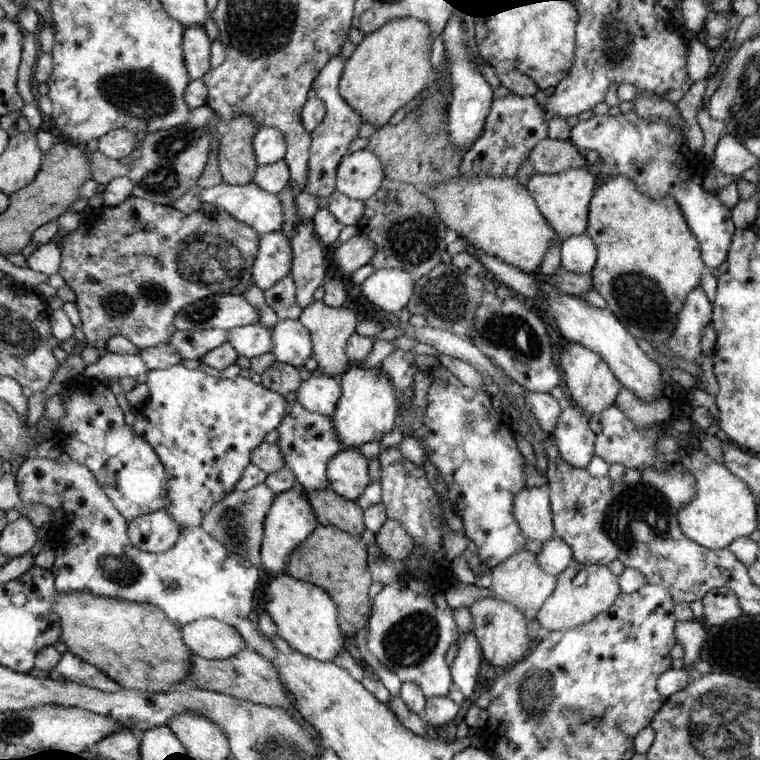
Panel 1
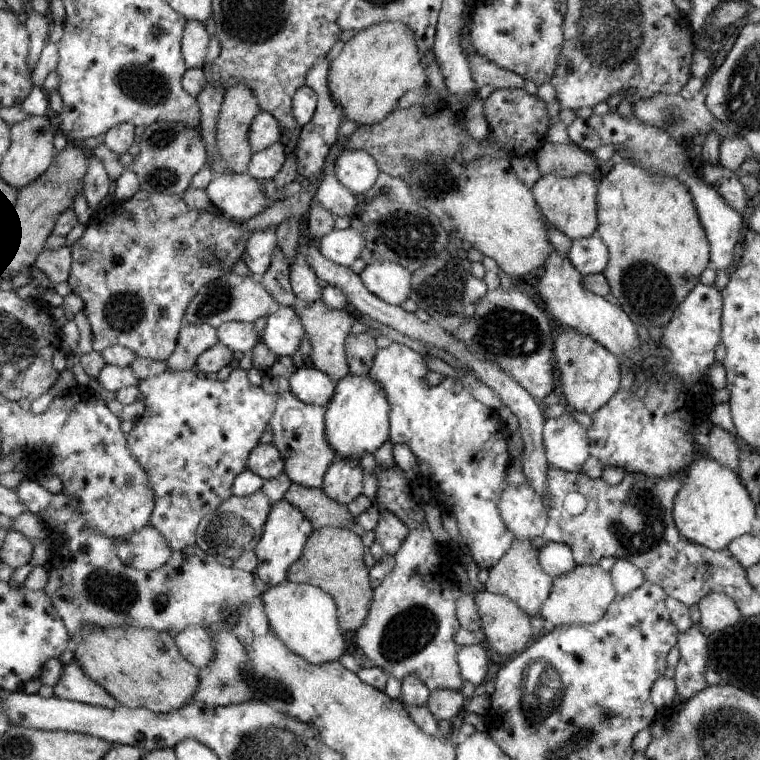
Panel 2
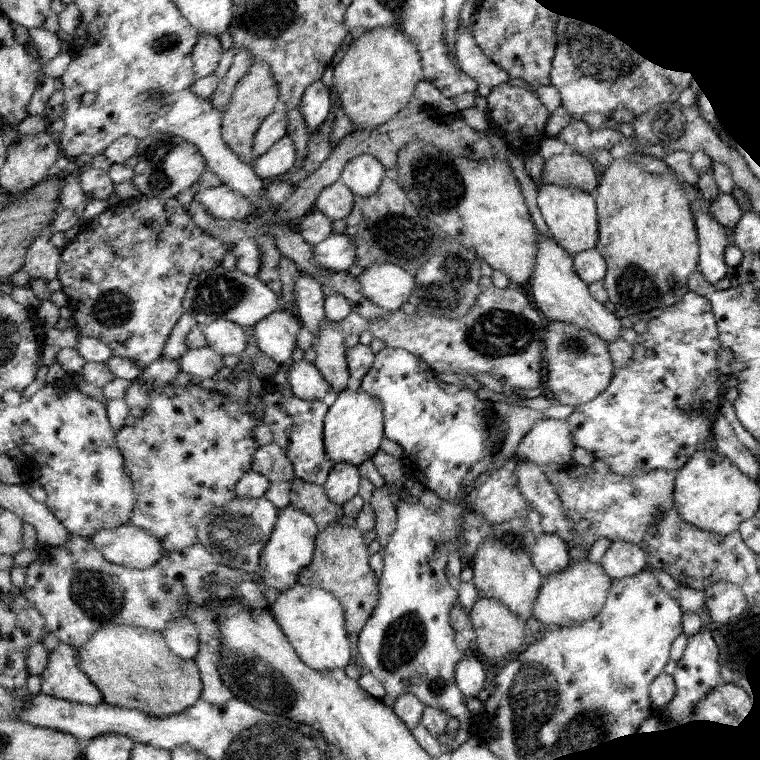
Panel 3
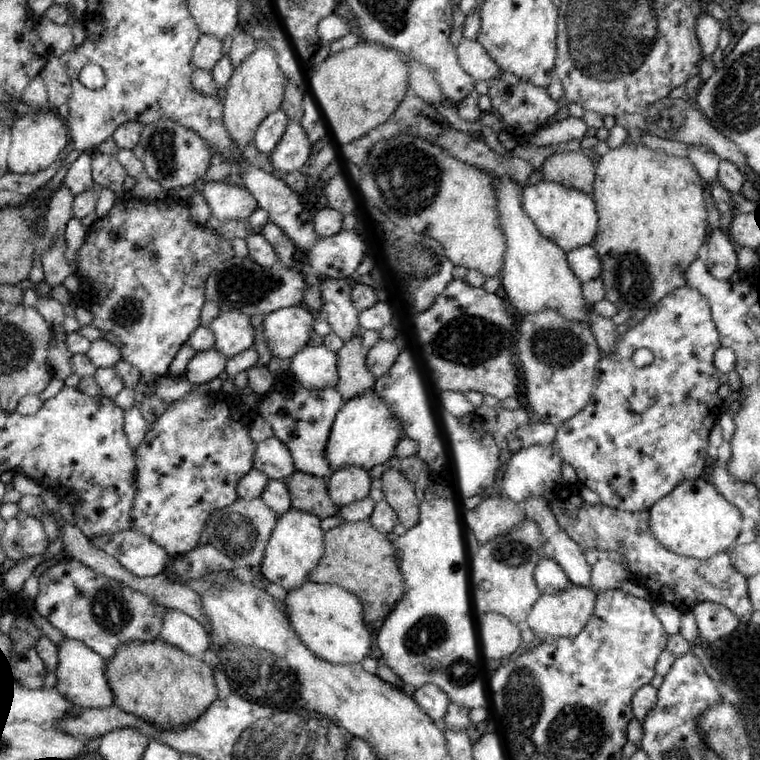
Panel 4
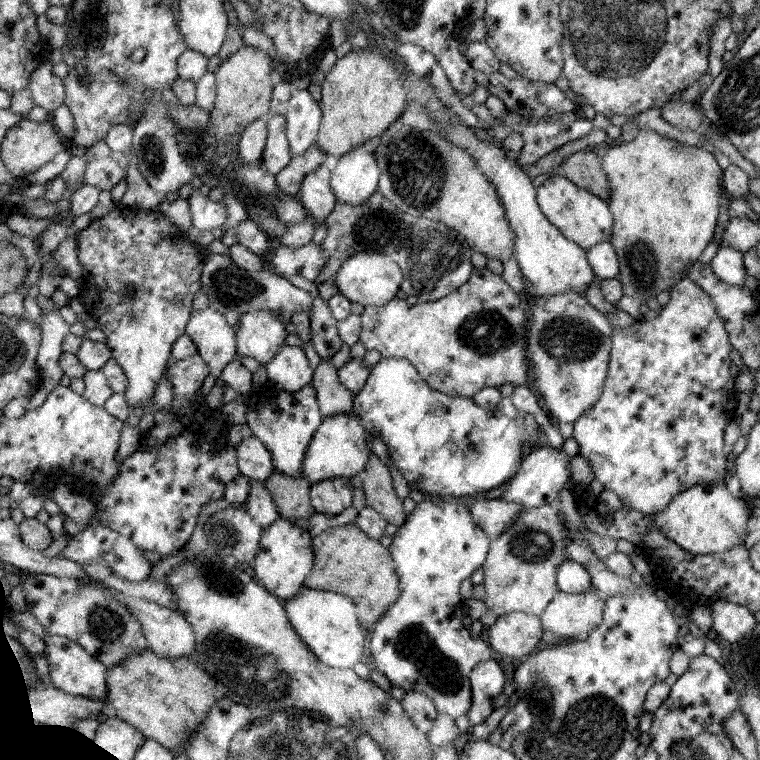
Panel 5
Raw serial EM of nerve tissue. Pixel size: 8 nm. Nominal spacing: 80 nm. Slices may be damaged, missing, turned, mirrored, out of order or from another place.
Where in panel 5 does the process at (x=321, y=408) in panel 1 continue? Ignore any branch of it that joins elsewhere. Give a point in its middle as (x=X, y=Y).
(x=290, y=371)

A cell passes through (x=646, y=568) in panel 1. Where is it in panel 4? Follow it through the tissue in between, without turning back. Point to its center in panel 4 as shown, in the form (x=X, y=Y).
(x=684, y=581)

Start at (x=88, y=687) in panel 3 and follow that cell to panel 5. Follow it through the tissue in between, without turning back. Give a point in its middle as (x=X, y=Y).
(x=72, y=669)

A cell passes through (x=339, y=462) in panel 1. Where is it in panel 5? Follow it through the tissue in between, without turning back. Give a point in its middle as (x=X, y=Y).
(x=333, y=496)

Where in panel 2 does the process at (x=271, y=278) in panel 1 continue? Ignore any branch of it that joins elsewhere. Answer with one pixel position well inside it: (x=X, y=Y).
(x=260, y=247)

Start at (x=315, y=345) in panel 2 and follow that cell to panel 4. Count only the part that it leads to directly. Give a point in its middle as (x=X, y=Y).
(x=355, y=381)

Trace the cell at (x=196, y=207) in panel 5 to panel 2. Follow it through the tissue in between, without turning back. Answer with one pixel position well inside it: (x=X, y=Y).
(x=238, y=196)

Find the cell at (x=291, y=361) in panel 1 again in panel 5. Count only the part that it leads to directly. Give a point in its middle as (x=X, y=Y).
(x=261, y=335)

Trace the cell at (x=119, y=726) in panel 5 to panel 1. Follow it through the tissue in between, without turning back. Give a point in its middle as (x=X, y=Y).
(x=123, y=749)

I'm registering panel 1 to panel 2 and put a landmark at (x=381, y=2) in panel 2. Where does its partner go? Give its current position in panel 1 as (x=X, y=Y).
(x=393, y=6)

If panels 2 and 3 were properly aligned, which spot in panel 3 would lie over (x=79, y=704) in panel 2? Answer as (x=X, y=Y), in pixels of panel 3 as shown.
(x=68, y=699)

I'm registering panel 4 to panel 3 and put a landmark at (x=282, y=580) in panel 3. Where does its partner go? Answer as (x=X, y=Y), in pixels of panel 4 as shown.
(x=287, y=575)

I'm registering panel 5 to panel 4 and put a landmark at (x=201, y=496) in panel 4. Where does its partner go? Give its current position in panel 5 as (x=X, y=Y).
(x=193, y=498)

